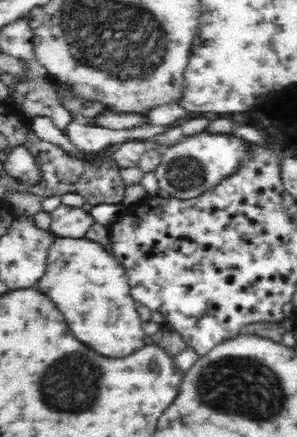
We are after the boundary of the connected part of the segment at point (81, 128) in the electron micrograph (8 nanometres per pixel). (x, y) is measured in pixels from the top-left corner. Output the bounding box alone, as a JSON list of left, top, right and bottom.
[66,119,168,152]

